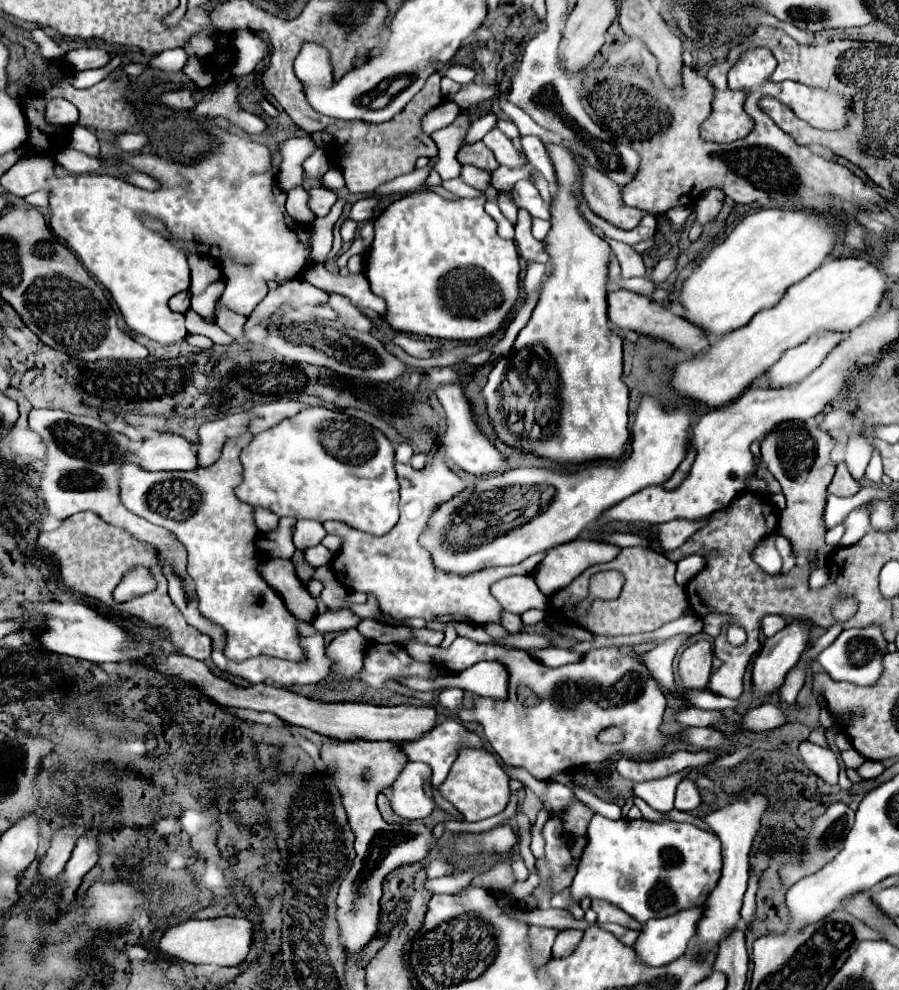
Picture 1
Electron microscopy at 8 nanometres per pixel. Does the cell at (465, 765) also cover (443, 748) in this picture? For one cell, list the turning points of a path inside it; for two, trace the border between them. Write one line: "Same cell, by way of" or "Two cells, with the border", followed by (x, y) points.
Two cells, with the border (465, 820), (464, 816), (456, 810), (456, 807), (441, 795), (439, 787), (448, 777), (450, 768), (456, 761), (462, 748), (485, 749), (487, 747)

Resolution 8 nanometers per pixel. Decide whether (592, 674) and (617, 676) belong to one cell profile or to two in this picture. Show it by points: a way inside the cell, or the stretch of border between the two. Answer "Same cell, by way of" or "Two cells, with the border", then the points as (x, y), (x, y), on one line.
Same cell, by way of (605, 677)

